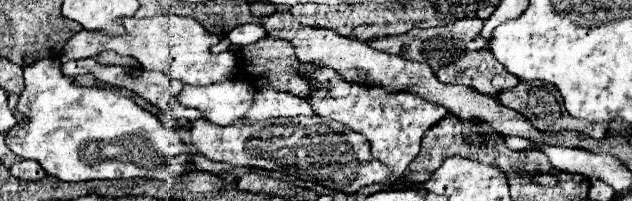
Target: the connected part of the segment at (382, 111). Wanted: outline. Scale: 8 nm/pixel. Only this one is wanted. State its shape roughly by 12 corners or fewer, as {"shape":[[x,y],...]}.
{"shape":[[297,62],[317,116],[351,126],[393,183],[447,114],[409,90]]}

